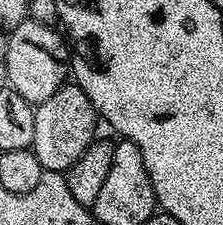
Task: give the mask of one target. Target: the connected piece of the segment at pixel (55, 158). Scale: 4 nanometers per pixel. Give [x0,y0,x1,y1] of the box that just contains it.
[32,82,99,172]

